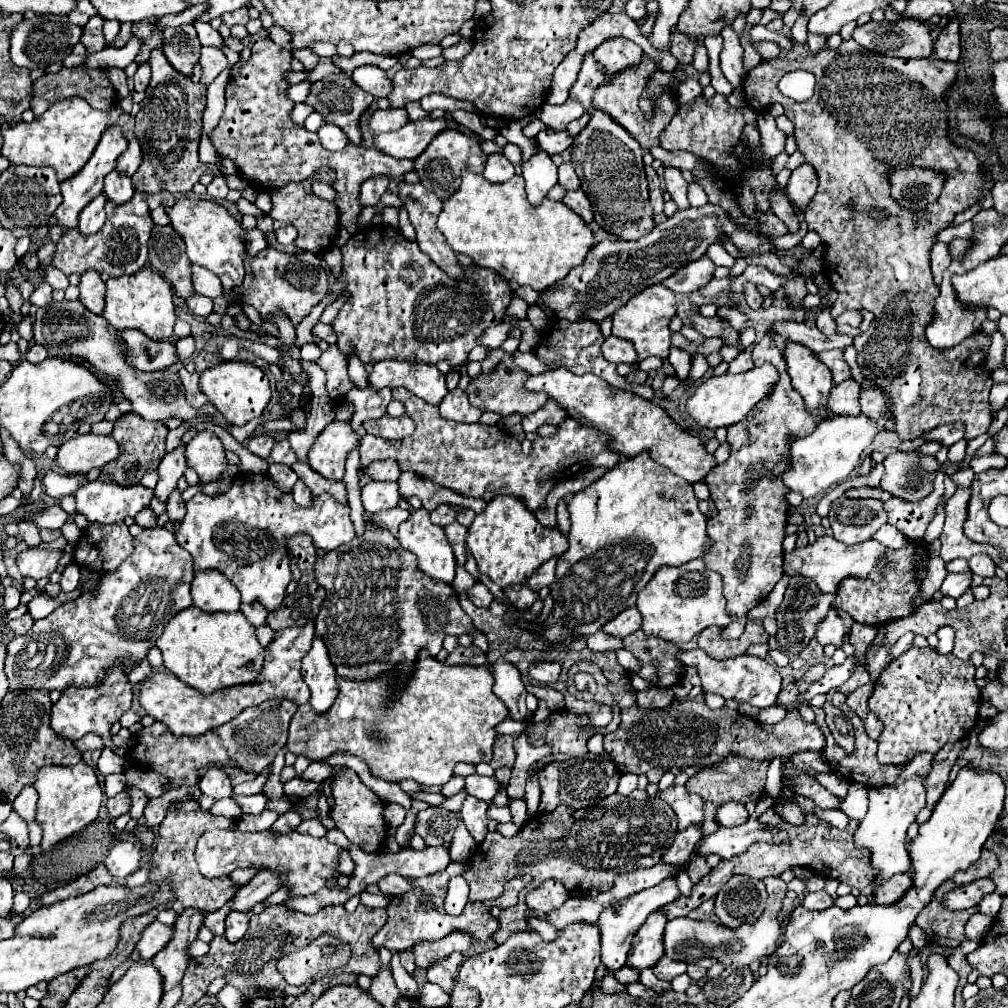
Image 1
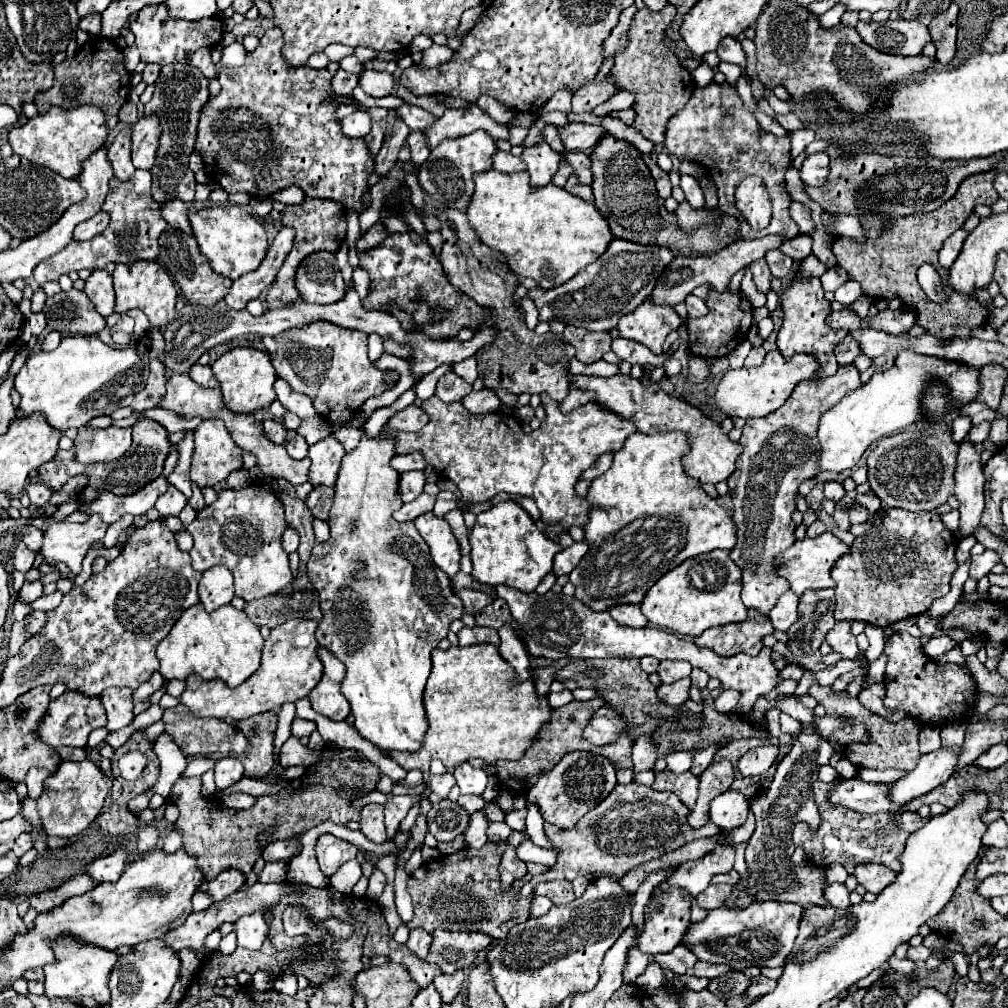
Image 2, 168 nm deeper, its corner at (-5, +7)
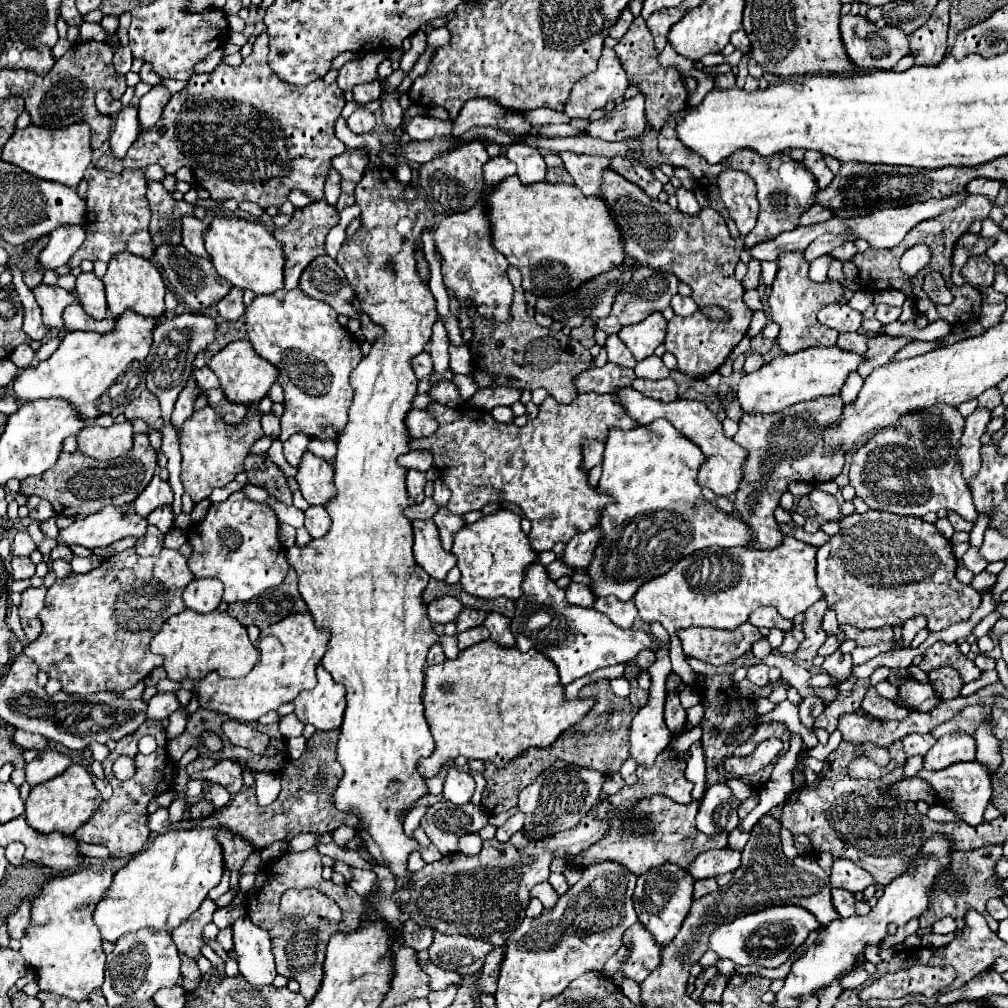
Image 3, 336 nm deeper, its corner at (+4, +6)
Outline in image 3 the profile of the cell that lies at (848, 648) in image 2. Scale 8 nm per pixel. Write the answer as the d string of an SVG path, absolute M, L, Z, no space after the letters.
M836 649L832 655L826 657L824 665L822 665L834 679L840 681L846 681L850 677L850 669L852 669L852 657L850 655L844 655L840 649Z

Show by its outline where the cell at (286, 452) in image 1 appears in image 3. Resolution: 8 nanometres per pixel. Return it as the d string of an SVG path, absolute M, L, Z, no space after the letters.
M302 433L292 435L292 437L284 443L284 457L286 457L286 461L288 461L292 467L296 467L296 465L300 463L300 457L302 457L302 453L306 451L308 443L310 443L310 439L308 439L306 435L302 435Z

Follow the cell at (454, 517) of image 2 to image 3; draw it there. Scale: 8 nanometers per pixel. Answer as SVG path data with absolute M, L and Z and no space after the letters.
M440 507L432 519L434 519L436 527L440 529L442 547L446 551L450 551L452 549L452 543L454 543L454 535L464 527L464 519L460 515L450 513L446 507Z

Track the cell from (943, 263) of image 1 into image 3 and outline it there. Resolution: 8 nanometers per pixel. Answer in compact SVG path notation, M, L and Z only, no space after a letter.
M964 233L956 245L954 245L954 257L952 257L952 273L950 273L950 281L954 285L966 285L966 279L962 277L960 269L964 267L964 263L968 261L968 257L974 257L974 255L984 255L988 247L994 245L996 239L984 239L980 235L974 235L974 233Z

